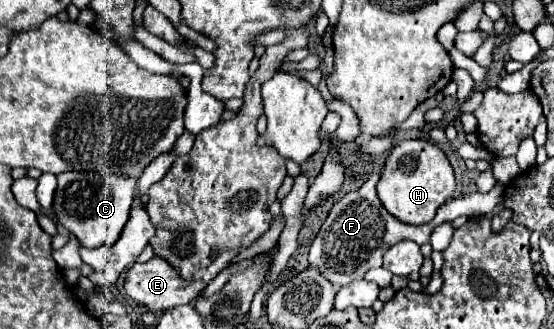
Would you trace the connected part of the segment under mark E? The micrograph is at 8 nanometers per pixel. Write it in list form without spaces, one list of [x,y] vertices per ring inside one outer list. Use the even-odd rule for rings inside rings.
[[[155,256],[145,264],[133,264],[133,268],[129,268],[129,272],[125,276],[123,288],[129,298],[133,298],[135,302],[141,302],[149,312],[165,312],[167,308],[175,308],[175,306],[197,300],[201,296],[201,292],[207,288],[207,284],[201,280],[195,280],[195,282],[183,280],[173,266],[169,266],[167,262],[163,262]]]

